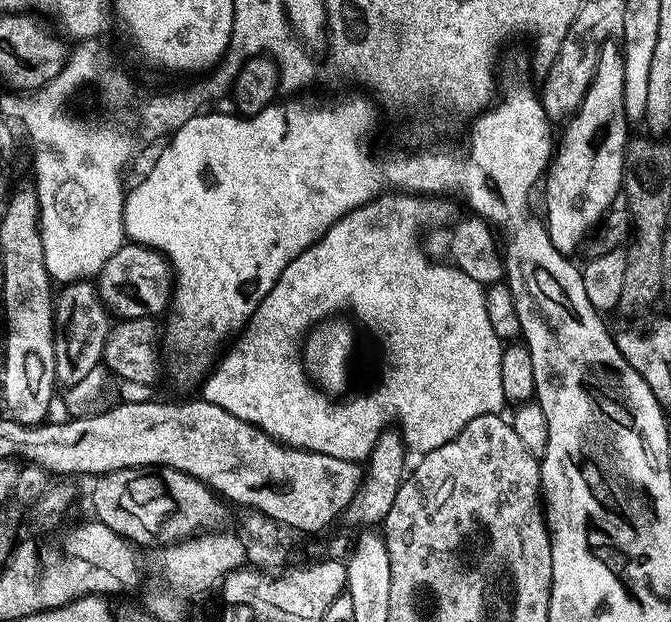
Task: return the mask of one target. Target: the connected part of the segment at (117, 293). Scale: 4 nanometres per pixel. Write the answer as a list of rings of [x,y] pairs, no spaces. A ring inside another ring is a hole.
[[[125,242],[105,262],[94,283],[109,313],[125,320],[143,320],[156,318],[160,311],[165,311],[170,302],[174,281],[170,265],[161,252],[144,244]]]

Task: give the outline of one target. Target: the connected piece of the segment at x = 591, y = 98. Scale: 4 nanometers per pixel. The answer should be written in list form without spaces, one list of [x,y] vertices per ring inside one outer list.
[[[606,42],[600,47],[600,57],[598,58],[598,67],[596,67],[596,73],[594,78],[590,82],[590,86],[586,90],[586,96],[584,101],[581,102],[580,107],[567,117],[566,123],[563,125],[564,137],[559,137],[558,143],[554,148],[554,155],[549,163],[546,175],[542,180],[542,188],[544,184],[544,204],[548,207],[548,216],[546,215],[546,227],[550,238],[558,242],[558,247],[561,252],[565,254],[572,254],[572,251],[579,246],[584,240],[584,235],[591,230],[592,227],[599,225],[605,212],[610,207],[617,203],[618,197],[621,195],[624,186],[624,173],[626,171],[624,166],[624,153],[628,150],[628,141],[630,139],[630,133],[628,133],[628,127],[630,127],[630,121],[628,115],[624,113],[624,83],[626,82],[626,74],[624,73],[624,54],[621,45],[616,42]]]

